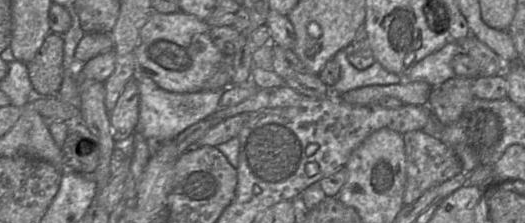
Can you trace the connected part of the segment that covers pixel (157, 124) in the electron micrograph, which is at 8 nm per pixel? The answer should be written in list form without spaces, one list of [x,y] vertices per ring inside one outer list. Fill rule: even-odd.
[[[136,75],[136,80],[138,83],[139,93],[140,93],[140,102],[139,102],[139,117],[138,122],[136,125],[136,131],[139,132],[148,142],[150,142],[152,145],[159,145],[162,143],[171,142],[174,140],[179,134],[181,134],[183,131],[191,127],[192,125],[198,123],[199,121],[209,120],[211,115],[217,111],[219,108],[224,108],[219,106],[220,97],[222,92],[220,91],[199,91],[195,93],[174,93],[170,91],[166,91],[162,88],[160,88],[151,78],[148,76],[141,76]]]

